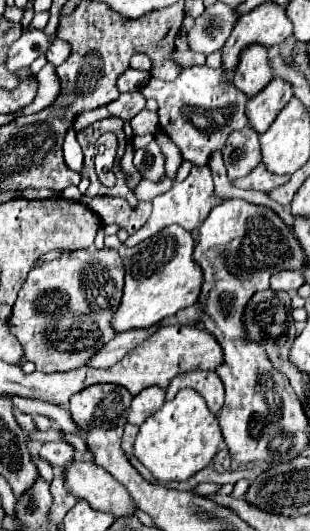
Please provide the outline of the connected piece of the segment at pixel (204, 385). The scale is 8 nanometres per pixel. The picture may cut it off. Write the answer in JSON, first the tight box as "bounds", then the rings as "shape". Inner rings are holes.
{"bounds":[165,371,225,413],"shape":[[[189,371],[189,373],[177,375],[167,387],[165,401],[171,401],[177,395],[177,391],[185,389],[185,387],[195,389],[205,399],[211,413],[221,411],[225,391],[223,391],[223,383],[219,381],[219,375],[215,371]]]}

